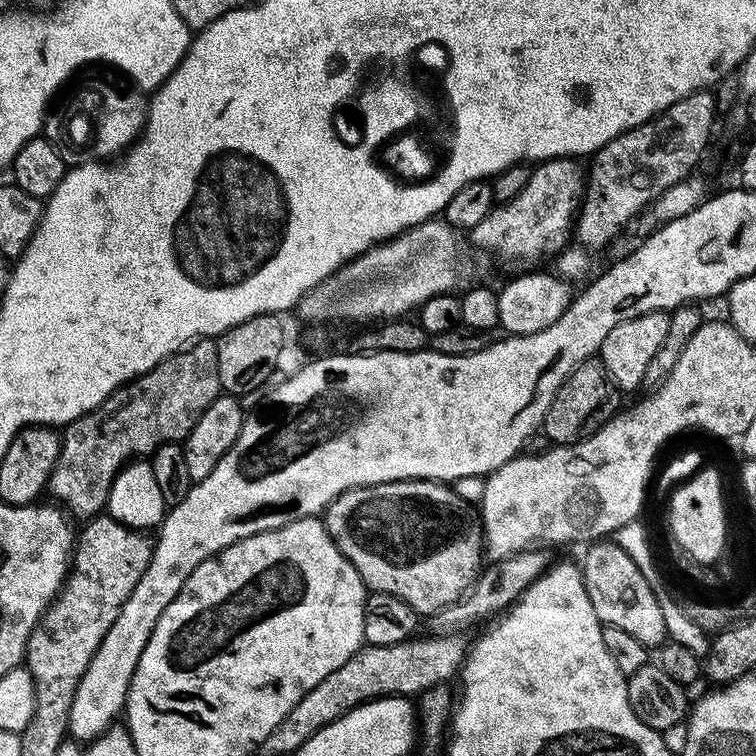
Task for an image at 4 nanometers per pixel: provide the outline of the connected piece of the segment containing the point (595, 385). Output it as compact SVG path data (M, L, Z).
M599 359L582 361L556 389L554 402L544 415L543 435L548 435L556 444L570 444L587 437L613 415L612 392L614 385Z

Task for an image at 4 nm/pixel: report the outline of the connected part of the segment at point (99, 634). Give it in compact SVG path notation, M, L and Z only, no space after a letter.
M107 514L97 515L83 525L84 533L79 533L74 544L74 555L67 580L60 590L60 595L52 601L44 613L39 625L28 639L26 667L36 682L38 699L44 703L66 703L71 701L82 674L90 666L92 655L98 650L102 638L110 630L114 618L122 610L126 598L138 586L138 578L146 574L146 566L150 566L154 540L151 535L140 530L127 528Z

